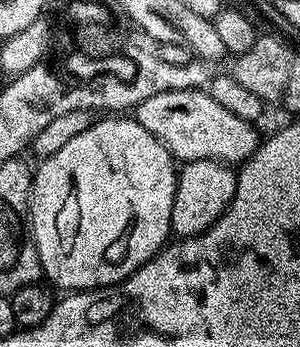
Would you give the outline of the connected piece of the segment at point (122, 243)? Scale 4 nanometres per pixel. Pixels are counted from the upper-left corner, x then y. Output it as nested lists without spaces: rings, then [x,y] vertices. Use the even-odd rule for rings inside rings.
[[[101,118],[91,125],[83,134],[75,134],[67,146],[55,150],[46,160],[40,161],[33,172],[33,191],[29,198],[29,219],[33,245],[41,259],[41,270],[44,279],[50,285],[61,290],[88,290],[91,288],[106,288],[109,284],[118,284],[125,280],[135,270],[139,270],[148,260],[152,260],[162,248],[166,247],[171,236],[171,206],[175,202],[175,190],[177,189],[178,165],[168,148],[164,148],[136,118]]]

